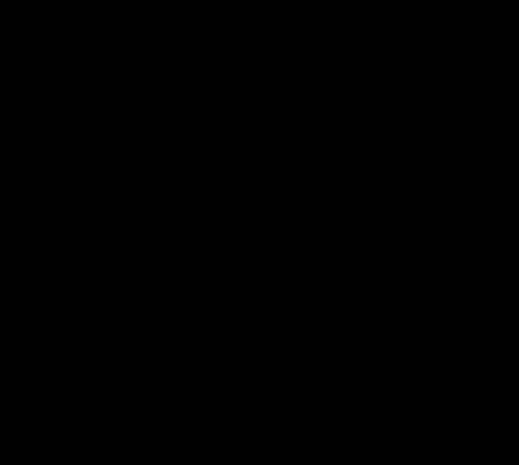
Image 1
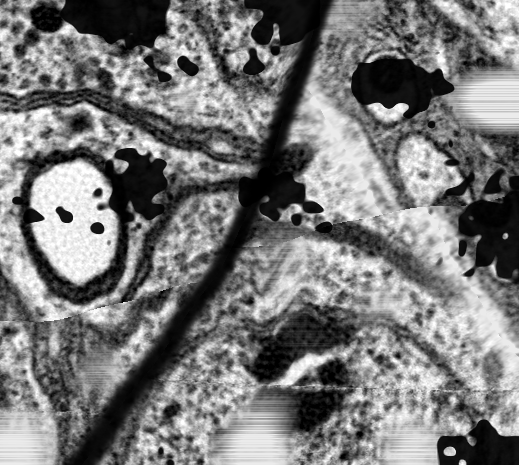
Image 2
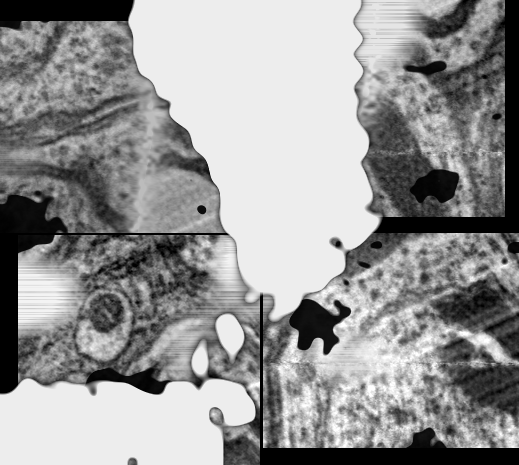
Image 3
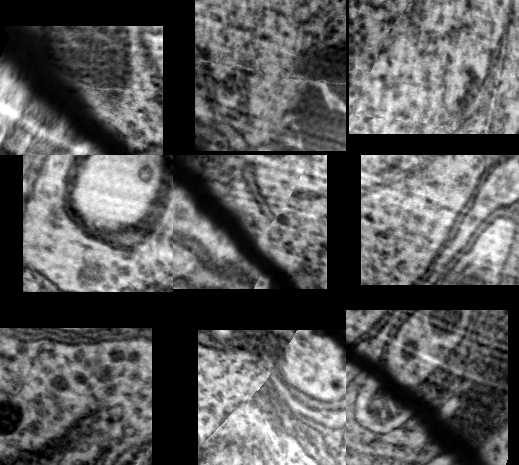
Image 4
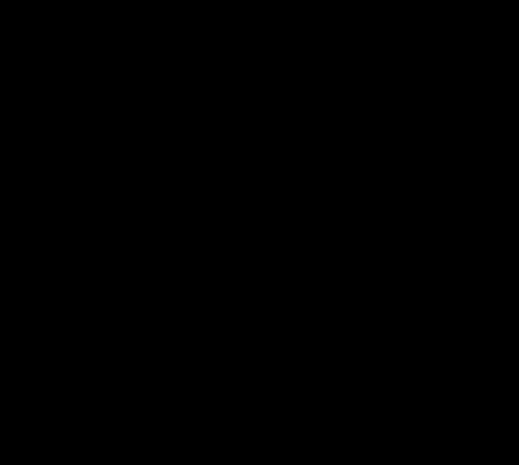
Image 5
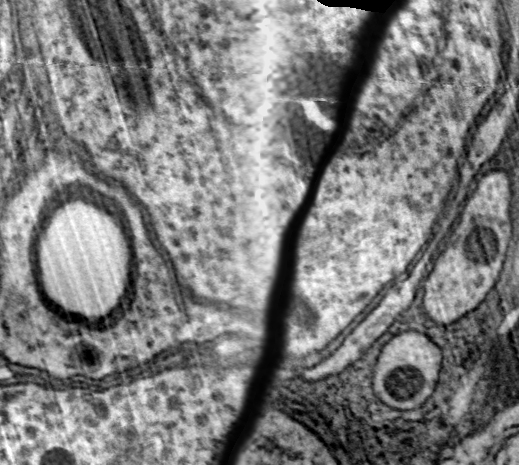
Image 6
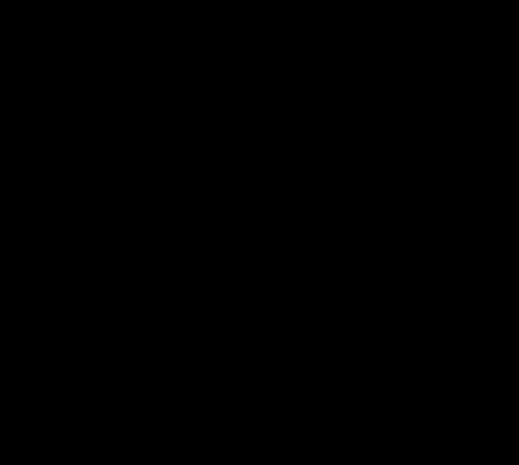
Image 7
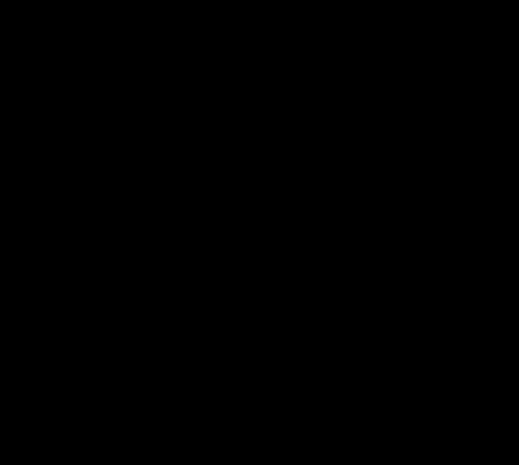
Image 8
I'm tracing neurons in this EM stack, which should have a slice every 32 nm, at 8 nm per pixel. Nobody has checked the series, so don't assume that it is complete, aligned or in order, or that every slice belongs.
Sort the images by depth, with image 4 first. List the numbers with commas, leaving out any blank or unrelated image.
4, 6, 2, 3

